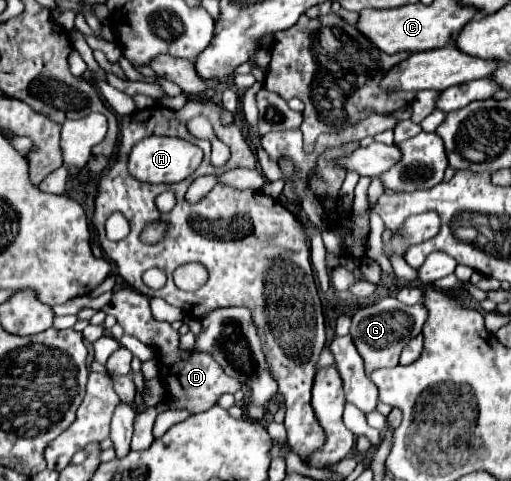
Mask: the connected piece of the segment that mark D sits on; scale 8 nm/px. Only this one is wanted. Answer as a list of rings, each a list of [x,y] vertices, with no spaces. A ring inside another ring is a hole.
[[[120,287],[114,291],[110,303],[104,307],[104,313],[106,315],[114,315],[118,319],[118,323],[122,325],[124,333],[136,337],[138,341],[142,341],[144,345],[156,349],[160,353],[158,357],[158,363],[160,363],[160,375],[162,375],[162,381],[166,385],[166,395],[172,399],[172,409],[188,409],[192,413],[200,413],[200,411],[206,411],[210,409],[216,399],[222,395],[222,393],[236,393],[242,385],[240,381],[228,377],[220,365],[216,365],[216,361],[212,361],[212,355],[208,353],[196,353],[196,351],[182,351],[178,347],[178,331],[174,331],[170,327],[170,323],[164,323],[164,321],[156,321],[150,313],[150,297],[144,297],[140,291],[132,289],[132,287]]]

